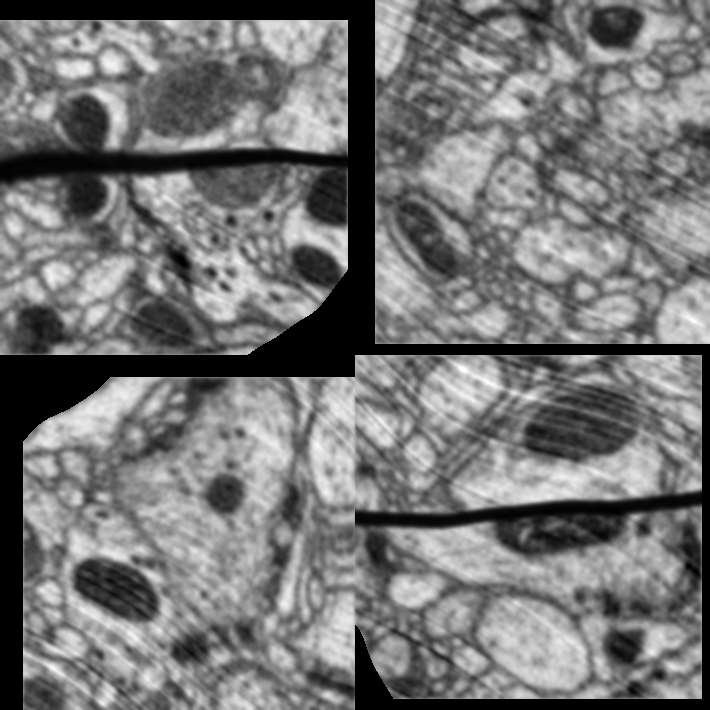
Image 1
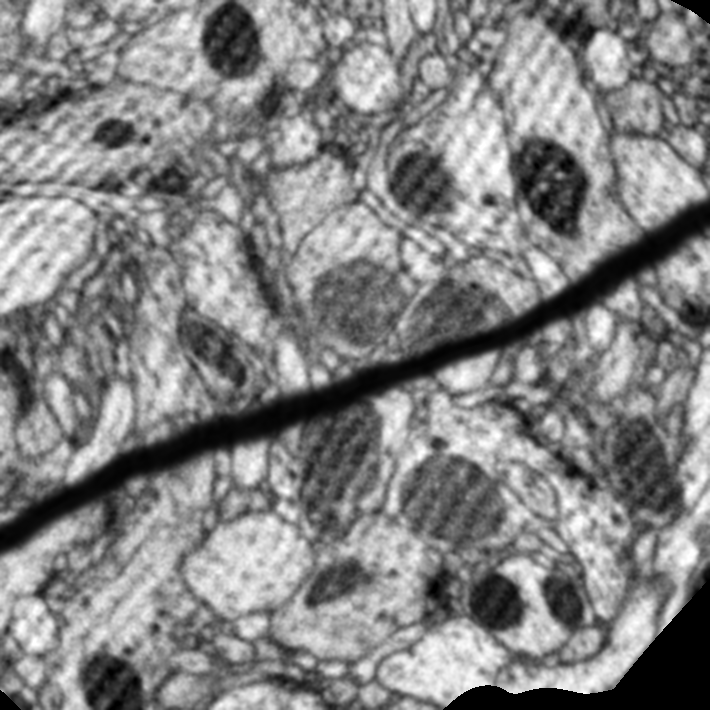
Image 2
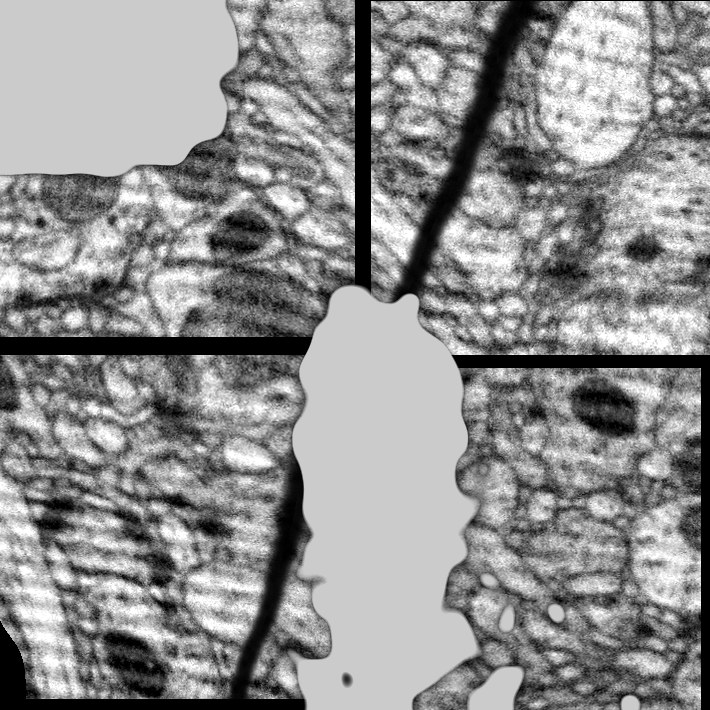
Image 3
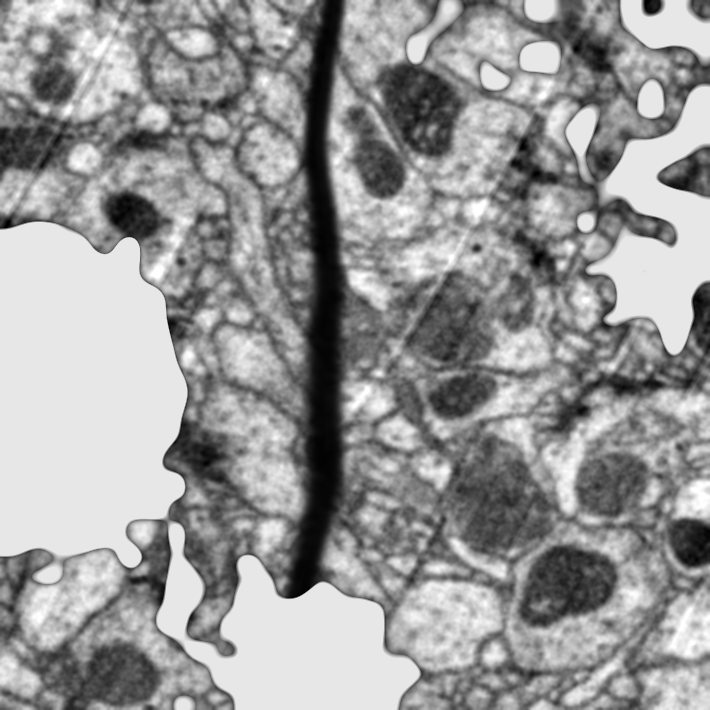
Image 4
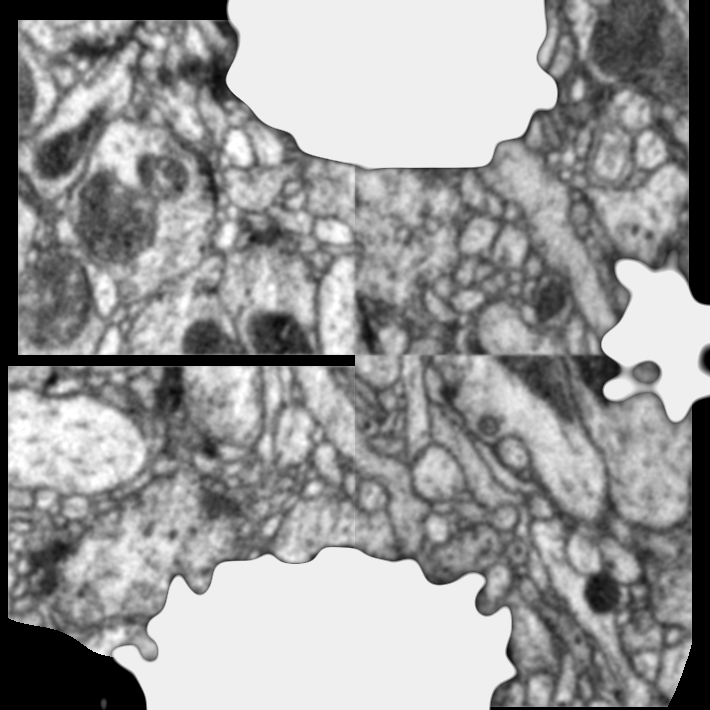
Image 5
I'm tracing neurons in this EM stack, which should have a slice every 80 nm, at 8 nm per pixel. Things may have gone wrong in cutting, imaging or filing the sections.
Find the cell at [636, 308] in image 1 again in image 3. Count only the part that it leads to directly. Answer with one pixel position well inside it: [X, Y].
[286, 115]

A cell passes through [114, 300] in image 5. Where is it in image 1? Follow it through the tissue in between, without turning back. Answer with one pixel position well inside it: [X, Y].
[694, 417]

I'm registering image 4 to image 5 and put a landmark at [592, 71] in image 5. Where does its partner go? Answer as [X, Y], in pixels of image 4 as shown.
[455, 530]

